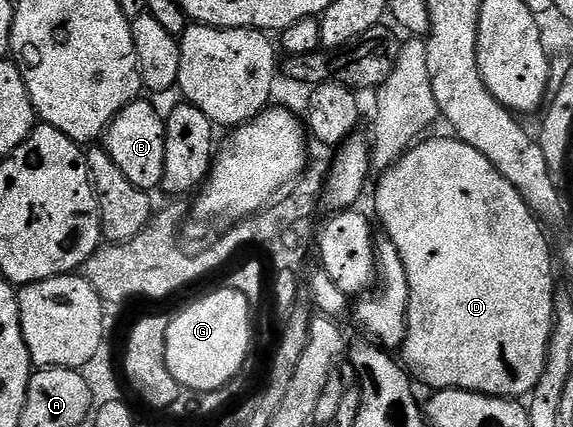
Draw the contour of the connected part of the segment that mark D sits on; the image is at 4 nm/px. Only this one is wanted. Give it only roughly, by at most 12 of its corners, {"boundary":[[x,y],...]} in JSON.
{"boundary":[[477,149],[378,176],[401,363],[530,396],[555,333],[540,220]]}

